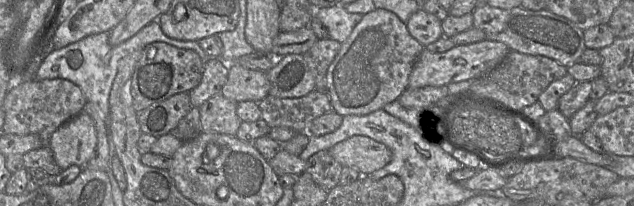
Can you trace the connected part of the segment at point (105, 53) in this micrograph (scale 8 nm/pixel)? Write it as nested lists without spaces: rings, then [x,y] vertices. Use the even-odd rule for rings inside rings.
[[[152,21],[143,27],[134,36],[125,42],[111,47],[109,44],[109,33],[103,32],[87,36],[77,42],[67,45],[61,49],[52,49],[44,57],[35,72],[37,80],[45,79],[65,79],[76,84],[83,92],[86,102],[97,106],[101,112],[101,118],[105,121],[108,128],[109,115],[109,95],[113,81],[118,71],[119,62],[135,50],[143,50],[153,42],[164,42],[172,46],[190,49],[195,51],[204,61],[207,56],[203,49],[195,41],[184,41],[169,38],[161,30],[158,21]]]

